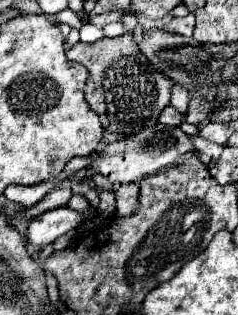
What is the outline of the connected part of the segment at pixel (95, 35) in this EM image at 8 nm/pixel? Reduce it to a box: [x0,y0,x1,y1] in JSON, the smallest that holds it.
[80,24,104,44]

